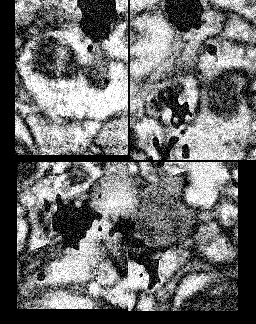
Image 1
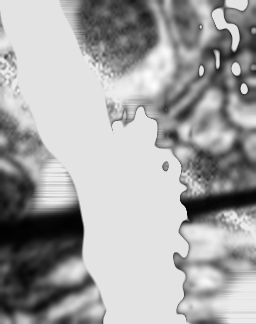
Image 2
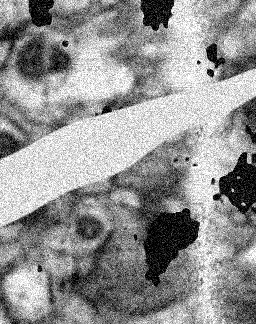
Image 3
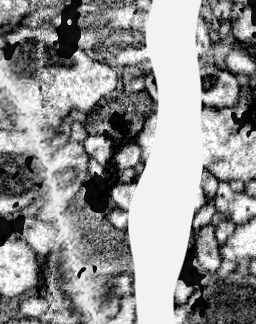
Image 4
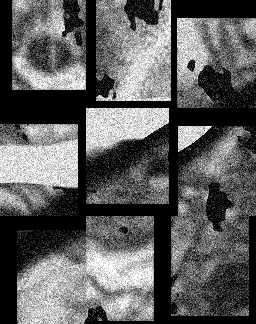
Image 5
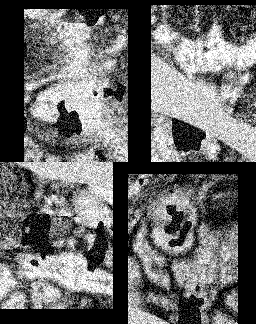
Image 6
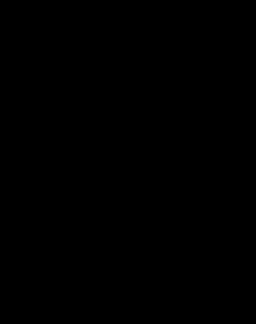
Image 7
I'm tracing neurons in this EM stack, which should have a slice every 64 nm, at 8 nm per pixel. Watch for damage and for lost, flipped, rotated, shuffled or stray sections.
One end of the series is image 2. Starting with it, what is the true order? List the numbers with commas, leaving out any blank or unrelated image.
2, 6, 5, 1, 3, 4

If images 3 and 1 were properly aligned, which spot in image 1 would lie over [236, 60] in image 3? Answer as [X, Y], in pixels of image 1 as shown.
[213, 87]

